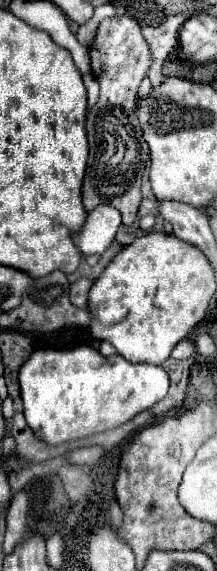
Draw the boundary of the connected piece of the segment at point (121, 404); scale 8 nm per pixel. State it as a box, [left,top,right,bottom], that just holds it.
[19,346,169,446]

